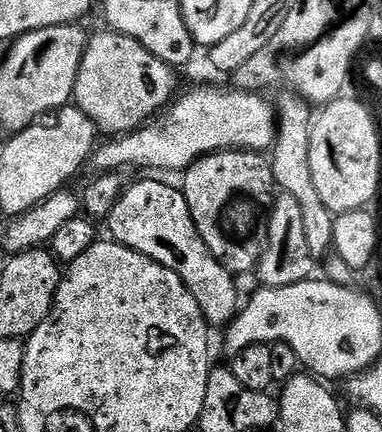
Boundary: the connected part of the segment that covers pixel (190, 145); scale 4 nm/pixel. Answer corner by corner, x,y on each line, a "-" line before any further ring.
196,86
185,94
183,91
139,130
113,137
105,146
103,143
93,153
90,166
96,172
120,172
125,169
123,166
183,172
199,158
222,150
271,151
278,137
278,119
273,103
268,103
256,92
227,89

